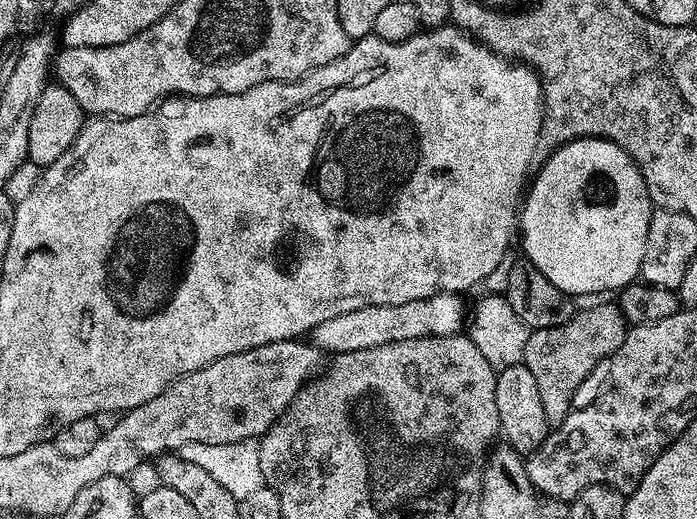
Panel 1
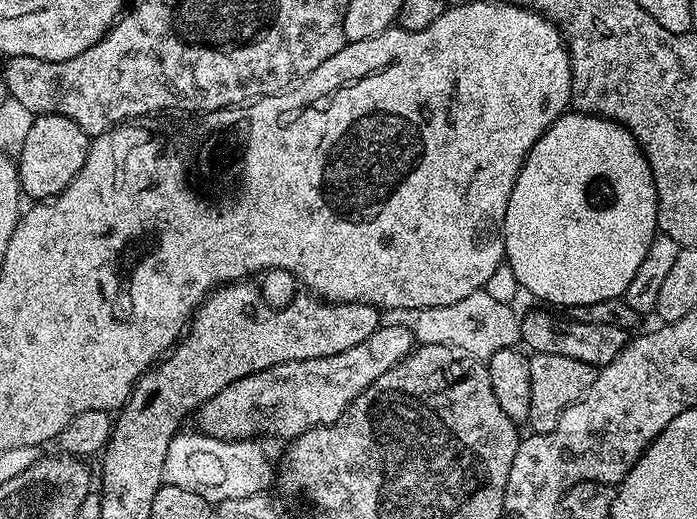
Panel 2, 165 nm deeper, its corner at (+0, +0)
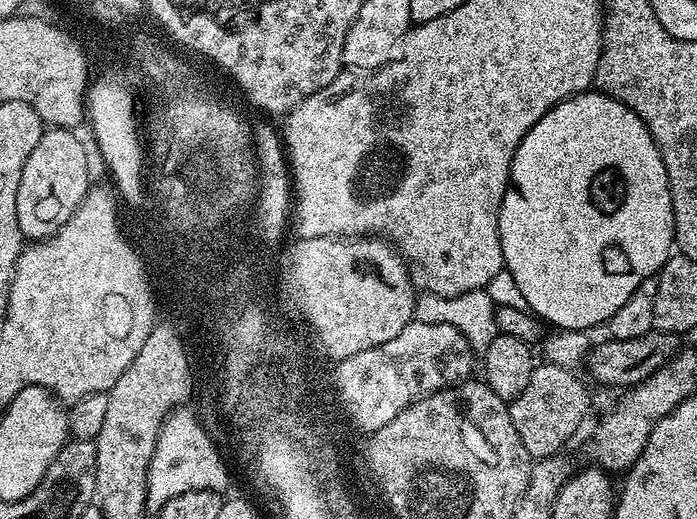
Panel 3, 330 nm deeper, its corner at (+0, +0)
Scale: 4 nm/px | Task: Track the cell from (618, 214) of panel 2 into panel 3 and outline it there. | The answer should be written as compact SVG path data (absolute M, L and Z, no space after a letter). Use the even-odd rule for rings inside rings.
M599 90L580 92L576 96L556 104L546 115L522 138L518 150L510 166L510 178L506 186L506 194L502 198L502 206L498 214L498 234L502 242L504 266L514 276L515 285L522 290L527 310L539 318L545 325L553 324L556 330L578 331L593 330L607 325L618 310L618 306L626 303L626 298L642 286L642 282L653 279L661 266L673 255L676 235L674 234L674 206L670 198L670 182L666 174L666 166L662 162L662 154L642 118L634 114L622 102L607 96Z

